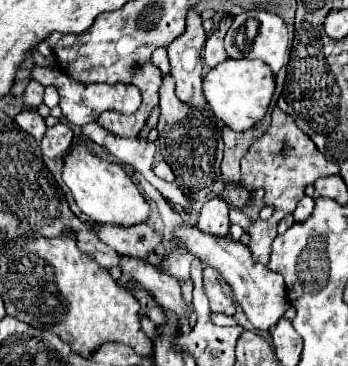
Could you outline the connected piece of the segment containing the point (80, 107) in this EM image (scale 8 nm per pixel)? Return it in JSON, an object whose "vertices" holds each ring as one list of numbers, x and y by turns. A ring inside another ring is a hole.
{"vertices":[[35,65,32,69,32,78,45,83,45,85,55,85,59,89,61,101,59,107,63,109,63,117,73,123,73,125,85,125,95,121,103,111,117,111,121,115,133,115,139,105,141,105,141,93,135,85,107,85,107,83,95,83,95,85,83,85,69,75,65,75,60,69,41,68]]}

